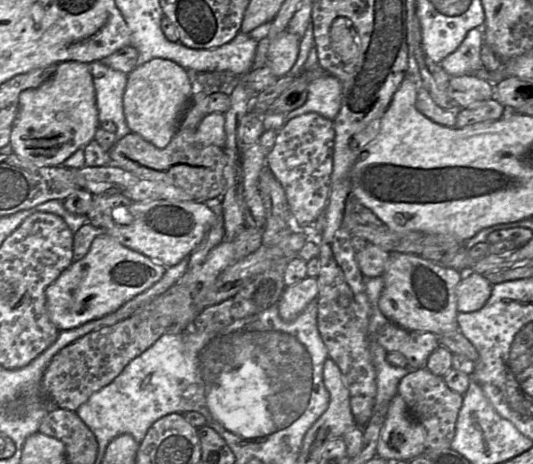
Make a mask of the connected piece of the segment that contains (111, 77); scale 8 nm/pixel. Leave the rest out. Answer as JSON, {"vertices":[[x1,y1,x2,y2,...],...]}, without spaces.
{"vertices":[[102,62,88,65,93,77,99,122,111,121,116,126,116,140,131,133,123,111,123,95,127,74,114,70]]}

